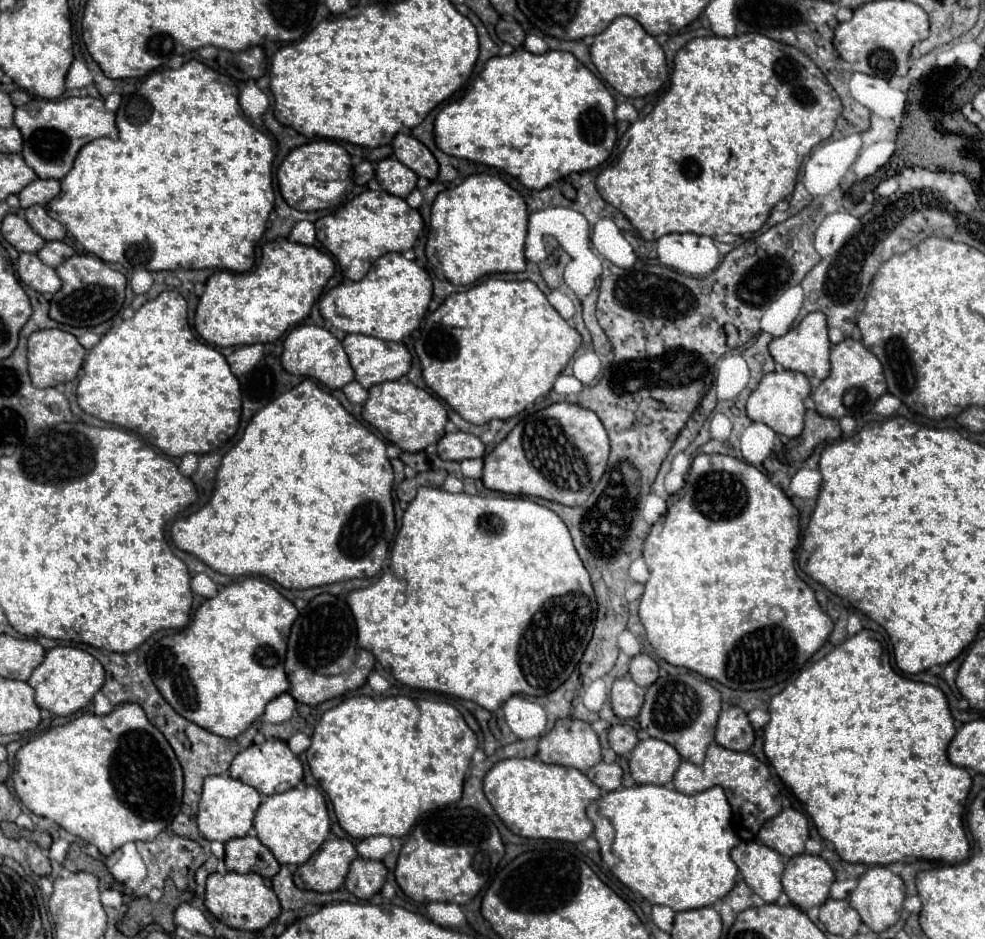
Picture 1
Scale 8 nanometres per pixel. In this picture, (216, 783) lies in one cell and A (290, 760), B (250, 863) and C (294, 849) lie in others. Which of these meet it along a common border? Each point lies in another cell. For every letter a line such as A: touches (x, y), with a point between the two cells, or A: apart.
A: touches (246, 783)
B: touches (238, 836)
C: touches (255, 814)

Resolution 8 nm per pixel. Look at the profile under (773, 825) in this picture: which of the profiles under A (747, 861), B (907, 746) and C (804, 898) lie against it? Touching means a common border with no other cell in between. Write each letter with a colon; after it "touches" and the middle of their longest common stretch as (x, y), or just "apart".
A: touches (771, 848)
B: touches (806, 816)
C: touches (794, 854)

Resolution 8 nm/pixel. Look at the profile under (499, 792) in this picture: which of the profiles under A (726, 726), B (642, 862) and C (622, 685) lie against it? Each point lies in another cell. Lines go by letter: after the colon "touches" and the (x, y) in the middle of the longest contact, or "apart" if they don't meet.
A: apart
B: touches (587, 815)
C: apart

